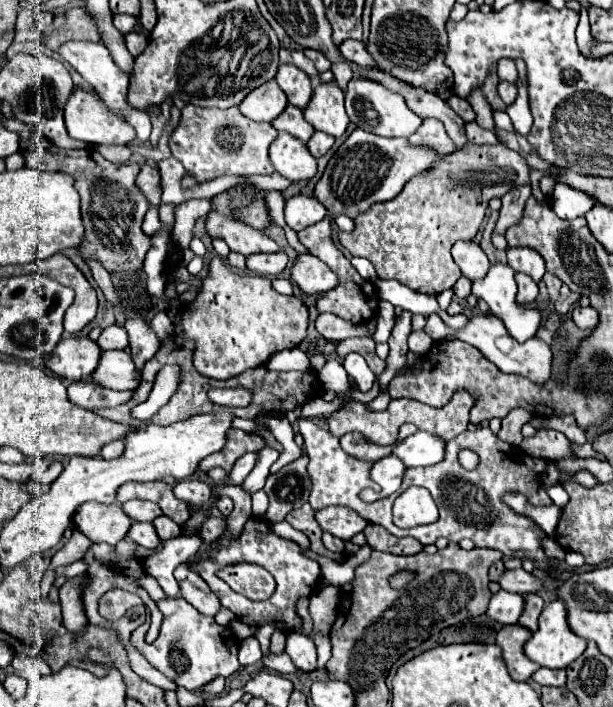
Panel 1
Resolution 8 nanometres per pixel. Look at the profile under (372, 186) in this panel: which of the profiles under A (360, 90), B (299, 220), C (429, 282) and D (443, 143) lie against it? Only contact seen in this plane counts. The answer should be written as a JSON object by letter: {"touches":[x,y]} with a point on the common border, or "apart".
{"A":{"touches":[381,135]},"B":{"touches":[321,203]},"C":{"touches":[399,191]},"D":{"touches":[425,144]}}

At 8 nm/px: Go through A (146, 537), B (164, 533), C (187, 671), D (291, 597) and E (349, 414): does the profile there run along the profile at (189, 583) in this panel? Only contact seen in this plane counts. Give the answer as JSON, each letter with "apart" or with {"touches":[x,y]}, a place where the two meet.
{"A":"apart","B":"apart","C":{"touches":[195,607]},"D":{"touches":[205,582]},"E":"apart"}

